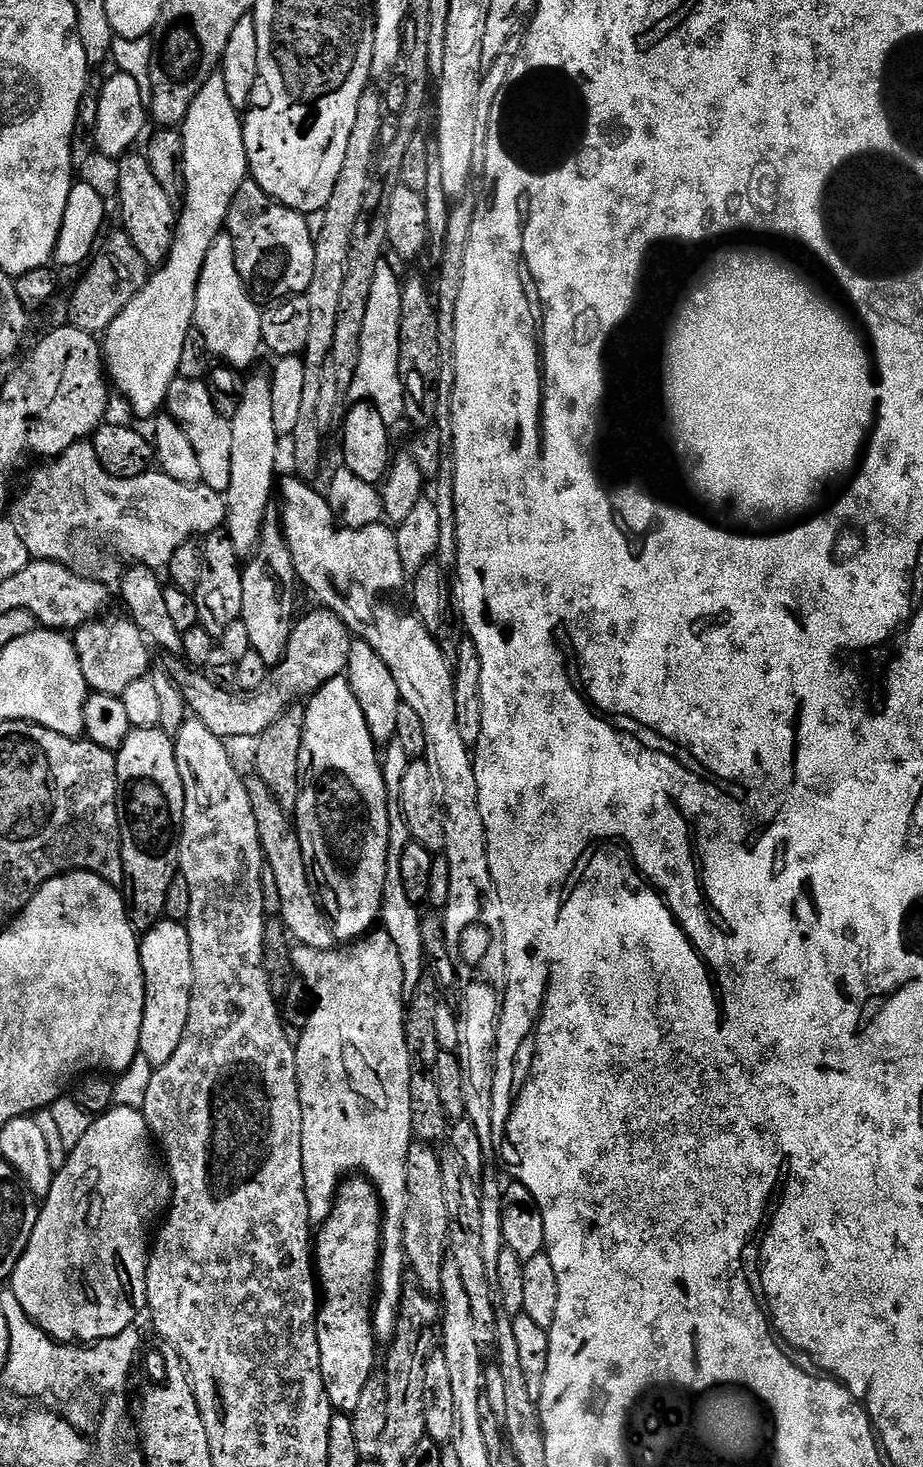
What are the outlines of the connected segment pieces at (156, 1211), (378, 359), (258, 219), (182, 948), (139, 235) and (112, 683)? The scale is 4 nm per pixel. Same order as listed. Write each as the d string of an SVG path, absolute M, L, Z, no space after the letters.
M113 1106L107 1112L97 1115L92 1125L86 1131L75 1149L69 1151L68 1160L57 1171L56 1178L52 1182L52 1189L48 1196L43 1197L42 1207L36 1217L36 1225L30 1234L30 1242L18 1262L18 1266L12 1271L10 1291L14 1298L26 1310L26 1314L48 1336L57 1342L79 1342L84 1346L91 1346L97 1340L109 1340L122 1330L133 1327L137 1322L136 1315L142 1313L148 1306L148 1287L146 1286L146 1274L148 1273L148 1253L150 1251L150 1232L144 1224L155 1225L167 1213L172 1202L172 1178L168 1174L167 1167L158 1159L154 1151L154 1141L148 1131L148 1123L143 1111L139 1108L123 1108Z
M381 262L374 270L374 286L370 286L370 302L366 302L366 322L362 325L362 358L347 395L356 402L372 404L382 414L382 422L390 426L405 419L404 382L399 374L399 326L402 322L402 280L390 266Z
M249 178L238 186L238 194L234 194L226 235L234 242L238 274L253 300L279 302L307 293L310 278L314 278L314 235L307 226L306 215L270 198L262 186Z
M161 918L153 928L143 933L140 940L140 961L144 975L146 1002L142 1014L140 1054L153 1070L166 1066L182 1033L186 1031L186 1018L190 1014L190 994L194 982L194 966L190 958L190 934L181 921Z
M133 150L119 157L120 169L116 172L116 188L120 191L120 216L124 219L122 231L134 242L138 254L155 270L165 264L176 237L176 222L178 219L177 205L162 190L158 178L154 178L154 170L150 170L147 155L138 154Z
M120 616L114 617L113 620L101 618L75 629L74 643L78 662L82 666L82 678L86 678L93 693L101 692L107 696L123 697L125 690L134 682L143 680L149 675L150 645L132 620Z

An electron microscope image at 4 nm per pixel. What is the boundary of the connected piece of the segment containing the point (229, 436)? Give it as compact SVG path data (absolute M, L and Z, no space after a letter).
M177 378L168 391L167 411L186 430L186 438L194 446L194 455L202 469L201 484L210 490L225 493L230 486L230 453L234 451L234 434L231 419L218 414L214 398L204 380L182 380Z

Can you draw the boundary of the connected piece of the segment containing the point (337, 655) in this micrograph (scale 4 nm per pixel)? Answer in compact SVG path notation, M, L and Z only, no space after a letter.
M323 606L317 609L317 612L308 612L304 617L301 615L293 623L282 662L269 671L266 682L262 682L262 686L253 692L216 688L203 671L193 670L179 659L169 659L172 661L166 665L168 677L175 682L176 689L188 703L189 713L200 720L210 734L225 741L244 740L247 736L259 738L266 729L274 726L274 722L278 722L278 718L282 718L287 708L301 698L313 696L322 686L326 686L326 682L341 679L348 671L354 637L333 612Z

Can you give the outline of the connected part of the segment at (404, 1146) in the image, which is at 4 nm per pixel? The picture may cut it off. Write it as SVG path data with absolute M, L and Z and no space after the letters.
M373 930L347 946L333 948L331 952L293 947L292 966L314 1001L301 1041L295 1048L298 1098L302 1102L302 1174L306 1182L310 1223L313 1226L324 1223L336 1192L349 1174L363 1174L375 1186L384 1210L384 1226L372 1327L376 1329L377 1341L388 1342L396 1335L406 1287L404 1223L406 1206L410 1206L406 1162L410 1146L414 1143L410 1122L410 1050L406 1046L404 1029L406 989L402 958L398 958L398 946L394 946L394 938L390 938L390 934Z

